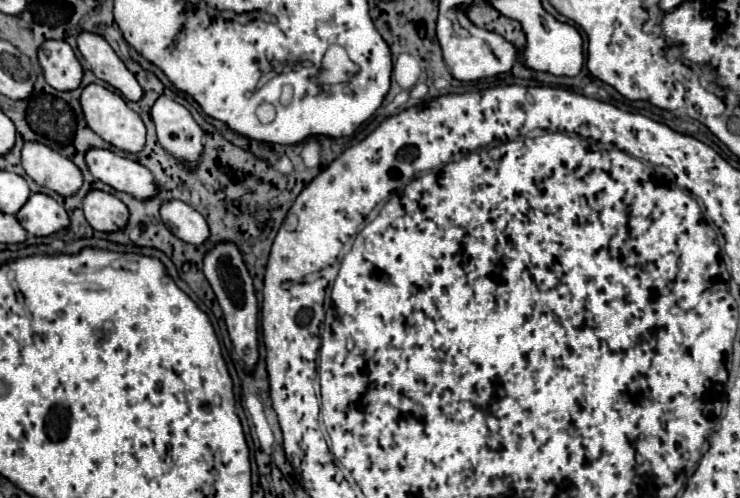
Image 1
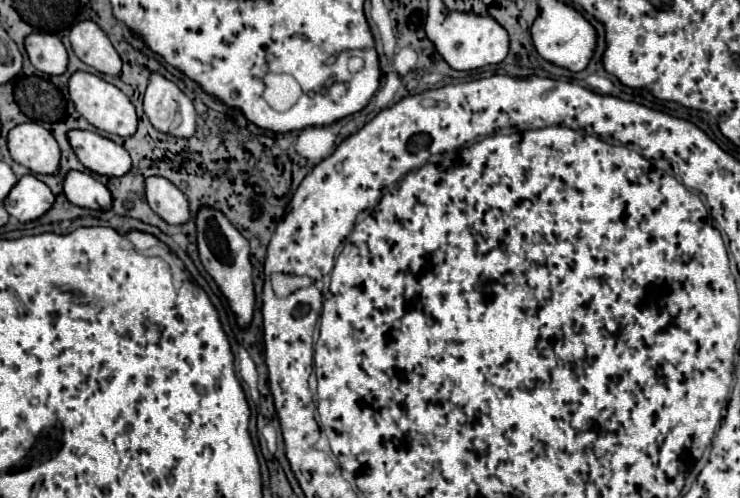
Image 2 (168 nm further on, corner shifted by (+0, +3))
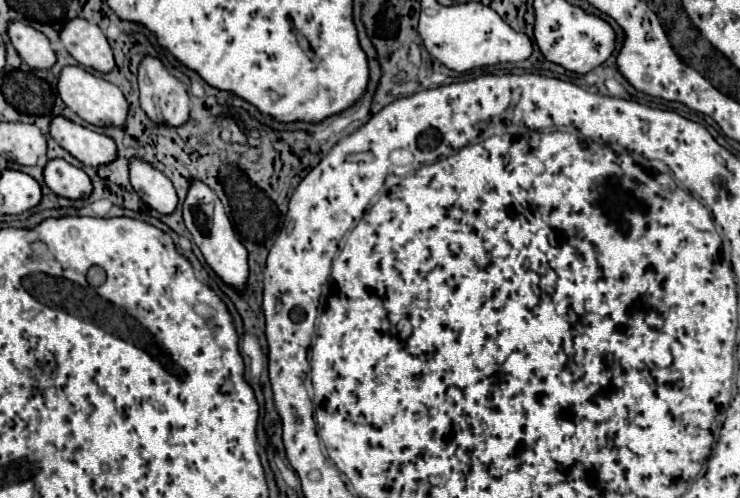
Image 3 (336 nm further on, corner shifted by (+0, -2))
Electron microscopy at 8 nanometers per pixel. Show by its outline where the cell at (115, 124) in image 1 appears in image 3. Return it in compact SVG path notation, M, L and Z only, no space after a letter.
M66 66L58 80L58 94L64 100L64 104L76 112L80 118L84 118L88 124L94 124L98 128L104 126L124 126L128 118L128 102L122 94L122 90L104 78L96 78L90 72L86 72L80 66Z

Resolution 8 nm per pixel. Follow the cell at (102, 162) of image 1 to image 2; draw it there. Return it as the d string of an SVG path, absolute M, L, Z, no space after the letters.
M70 129L68 141L82 165L94 173L120 177L130 171L132 161L124 147L116 145L112 139L102 137L94 131L84 129Z

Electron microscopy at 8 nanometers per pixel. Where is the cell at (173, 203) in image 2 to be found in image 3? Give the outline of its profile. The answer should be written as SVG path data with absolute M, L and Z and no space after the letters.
M130 160L130 182L136 194L160 214L172 214L178 206L178 194L172 182L142 160Z

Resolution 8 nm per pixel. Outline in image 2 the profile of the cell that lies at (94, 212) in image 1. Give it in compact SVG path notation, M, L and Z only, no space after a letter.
M68 171L64 177L64 195L70 203L88 209L110 209L112 197L106 185L82 171Z

